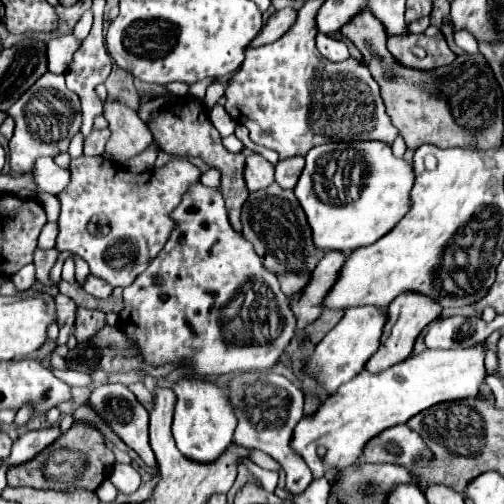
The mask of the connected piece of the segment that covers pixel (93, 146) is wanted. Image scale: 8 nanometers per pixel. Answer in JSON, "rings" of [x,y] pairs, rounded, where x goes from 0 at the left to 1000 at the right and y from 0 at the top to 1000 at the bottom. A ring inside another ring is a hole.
{"rings":[[[185,258],[181,270],[169,278],[169,310],[196,310],[208,298],[208,286],[216,278],[220,262],[208,258]]]}

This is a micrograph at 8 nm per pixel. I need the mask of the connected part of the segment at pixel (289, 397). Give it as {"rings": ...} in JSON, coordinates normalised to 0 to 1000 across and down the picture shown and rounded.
{"rings":[[[482,738],[470,742],[450,762],[454,798],[462,806],[462,821],[470,825],[470,849],[462,861],[462,877],[486,889],[514,889],[546,909],[565,933],[565,968],[577,980],[597,980],[613,956],[621,952],[617,933],[573,893],[573,861],[581,861],[581,845],[601,825],[601,778],[573,758],[565,746],[542,738]]]}

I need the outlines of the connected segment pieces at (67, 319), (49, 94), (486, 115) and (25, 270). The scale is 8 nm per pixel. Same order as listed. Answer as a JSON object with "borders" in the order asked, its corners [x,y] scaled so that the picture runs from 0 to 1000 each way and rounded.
{"borders":[[[[119,581],[109,589],[113,647],[117,649],[117,667],[113,667],[113,683],[129,683],[133,667],[145,655],[145,639],[149,639],[149,599]]],[[[89,143],[18,218],[30,238],[30,266],[18,278],[18,329],[34,345],[65,337],[69,317],[85,310],[109,313],[137,298],[141,274],[161,254],[161,202],[145,179],[129,171],[129,151]]],[[[732,20],[704,28],[677,56],[677,67],[692,75],[728,119],[736,151],[756,171],[756,194],[768,210],[776,246],[792,258],[808,296],[823,300],[835,286],[938,298],[986,298],[994,290],[998,190],[954,107],[915,107],[891,131],[851,143],[788,131],[788,119],[764,91],[764,56]]],[[[65,524],[46,528],[38,540],[30,540],[22,548],[22,560],[30,560],[38,575],[54,575],[65,563],[65,556],[69,556],[69,528]]]]}

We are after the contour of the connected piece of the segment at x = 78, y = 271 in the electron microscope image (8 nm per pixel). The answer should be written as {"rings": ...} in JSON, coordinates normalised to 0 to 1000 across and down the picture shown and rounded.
{"rings":[[[145,504],[141,512],[145,512],[145,520],[149,520],[149,552],[157,556],[157,563],[165,563],[169,552],[173,552],[173,544],[177,544],[177,528],[173,528],[173,520],[169,520],[161,508],[153,508],[153,504]]]}

